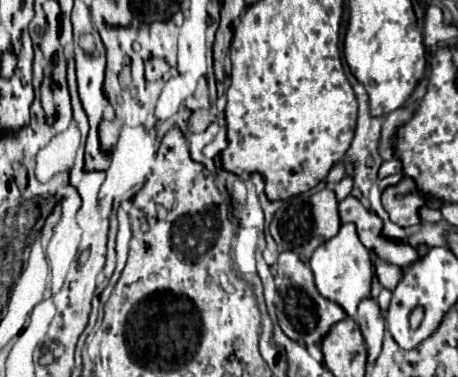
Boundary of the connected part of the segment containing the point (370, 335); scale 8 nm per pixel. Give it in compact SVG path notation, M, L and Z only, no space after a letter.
M366 298L358 304L358 324L362 330L362 336L368 346L368 360L376 360L382 350L382 338L384 338L384 312L380 310L378 302L374 298Z

